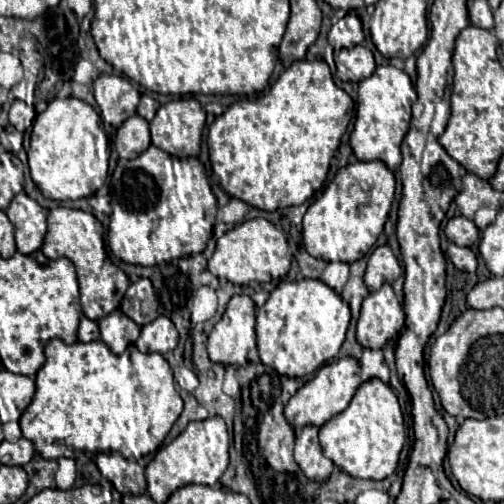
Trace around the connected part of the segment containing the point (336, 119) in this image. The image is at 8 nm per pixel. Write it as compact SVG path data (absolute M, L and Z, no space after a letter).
M321 58L313 62L297 60L279 76L279 80L267 94L263 94L261 98L257 96L231 104L211 124L207 146L213 174L219 178L219 186L223 188L223 192L259 210L275 212L279 208L305 204L317 190L323 188L331 158L339 148L341 136L345 134L353 114L355 102L345 90L335 86L331 70Z

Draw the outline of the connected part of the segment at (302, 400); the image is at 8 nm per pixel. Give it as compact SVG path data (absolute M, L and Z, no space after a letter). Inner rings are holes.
M341 358L337 360L335 364L325 364L317 370L317 374L303 386L295 392L295 396L289 400L289 404L285 406L285 418L287 418L287 424L299 432L301 428L313 424L317 428L321 428L325 422L329 422L333 416L341 414L355 390L359 388L361 384L361 378L359 378L359 362L355 358Z

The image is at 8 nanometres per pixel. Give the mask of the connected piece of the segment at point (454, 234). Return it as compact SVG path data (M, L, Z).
M455 216L447 222L445 226L445 234L451 242L455 242L457 246L473 246L479 242L479 230L473 224L473 220L465 218L465 216Z

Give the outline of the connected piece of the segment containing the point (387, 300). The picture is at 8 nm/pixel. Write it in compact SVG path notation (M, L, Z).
M383 284L377 292L371 292L361 304L361 316L359 316L359 322L357 322L357 342L363 348L379 350L391 338L395 338L403 330L403 326L405 326L405 312L403 312L399 300L395 298L391 284Z

